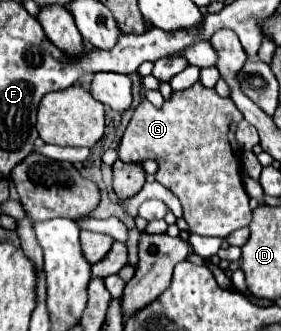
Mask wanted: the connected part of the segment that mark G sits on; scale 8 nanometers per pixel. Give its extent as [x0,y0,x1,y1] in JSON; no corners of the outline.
[118,80,252,238]

